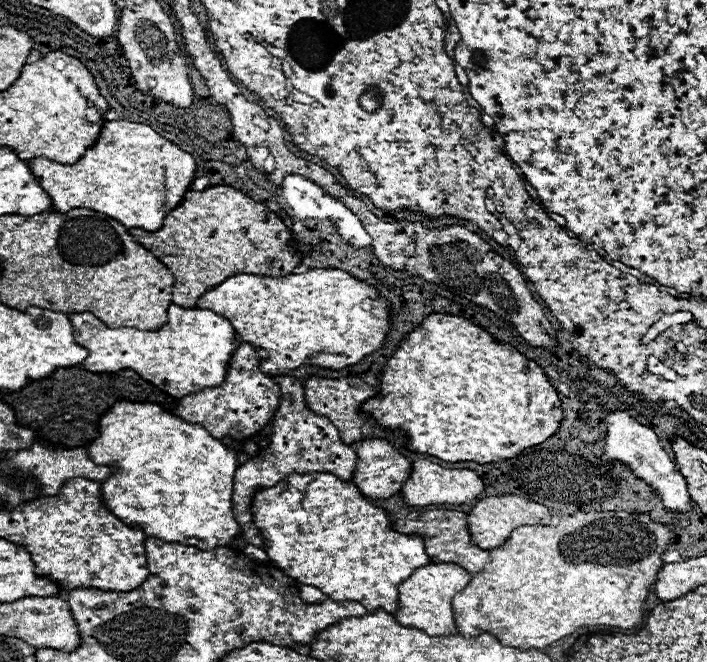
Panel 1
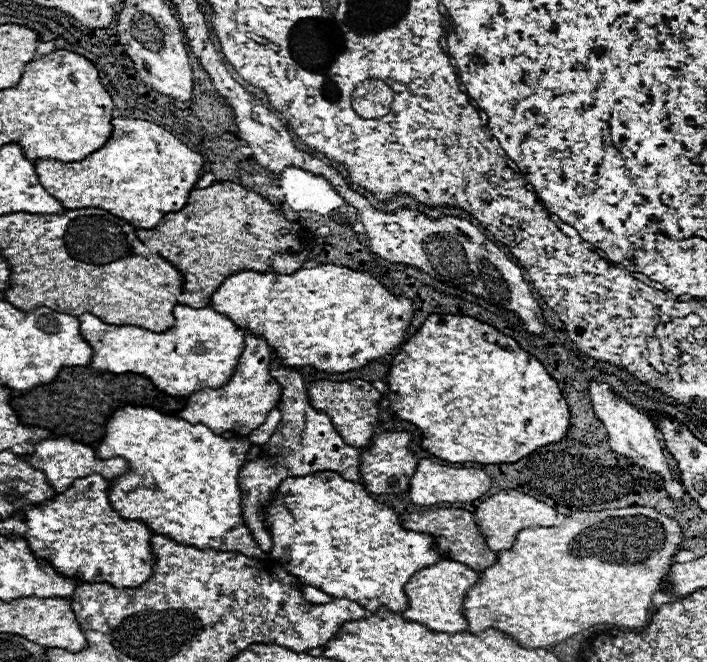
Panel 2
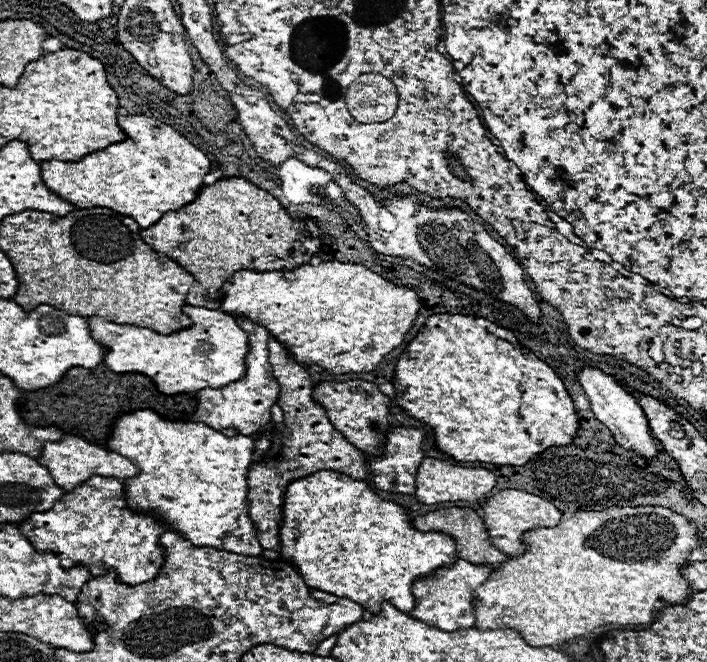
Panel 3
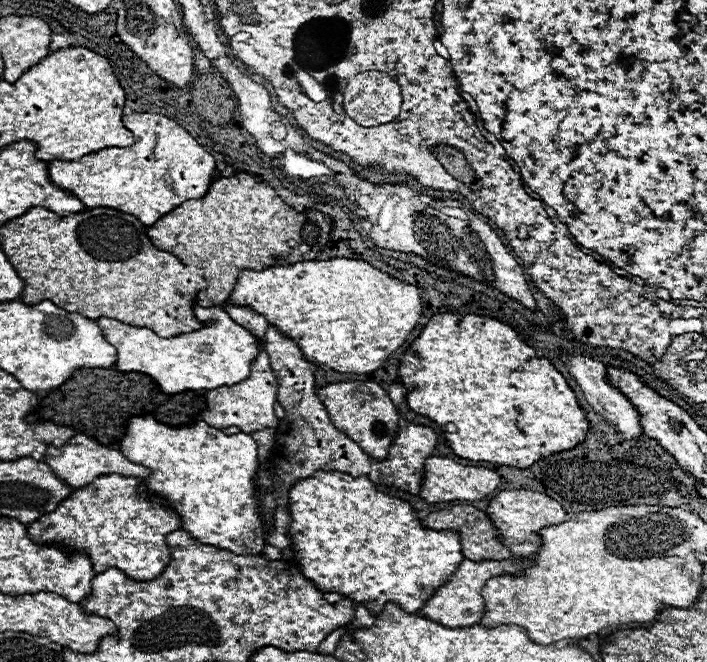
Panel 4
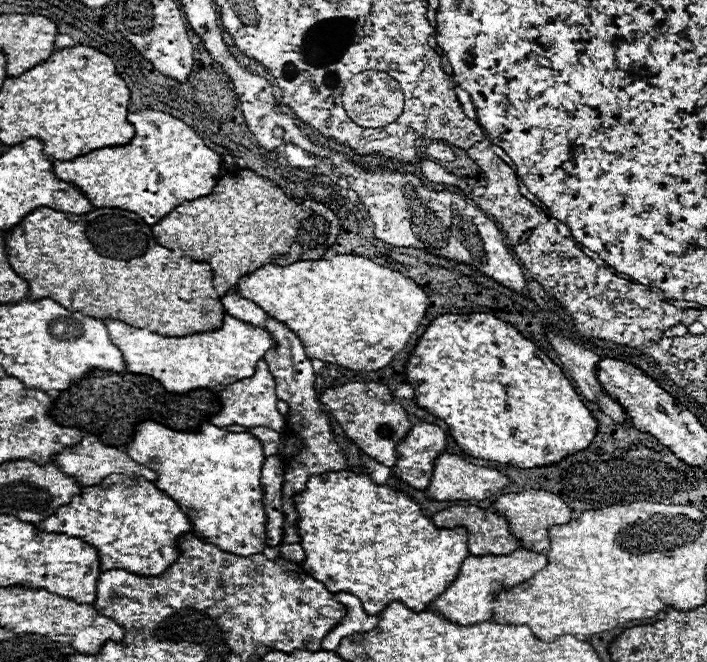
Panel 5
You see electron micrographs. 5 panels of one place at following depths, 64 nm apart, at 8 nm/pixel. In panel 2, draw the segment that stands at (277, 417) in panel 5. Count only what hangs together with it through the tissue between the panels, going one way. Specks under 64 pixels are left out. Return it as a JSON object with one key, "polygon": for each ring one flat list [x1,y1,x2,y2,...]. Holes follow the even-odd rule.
{"polygon":[[246,332,244,352,238,358,232,378,218,390,200,390,190,394,186,398,186,406,178,412,178,416,190,424,204,424,214,434,234,432,234,436,246,438,266,422,266,416,276,408,280,394,280,384,270,374,270,348,266,340,254,338,250,332]]}

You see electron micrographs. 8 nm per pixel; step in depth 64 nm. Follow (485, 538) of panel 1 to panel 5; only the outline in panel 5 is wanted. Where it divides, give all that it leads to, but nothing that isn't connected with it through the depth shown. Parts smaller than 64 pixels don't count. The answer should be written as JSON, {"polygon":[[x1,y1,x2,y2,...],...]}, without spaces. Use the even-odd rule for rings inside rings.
{"polygon":[[524,490,524,492,502,494,492,504,492,510,508,520,510,532,520,542,520,548,534,550,534,552,546,552,550,548,550,542,548,542,550,526,566,524,572,520,572,512,566,508,566,502,560,500,560,496,544,490]]}

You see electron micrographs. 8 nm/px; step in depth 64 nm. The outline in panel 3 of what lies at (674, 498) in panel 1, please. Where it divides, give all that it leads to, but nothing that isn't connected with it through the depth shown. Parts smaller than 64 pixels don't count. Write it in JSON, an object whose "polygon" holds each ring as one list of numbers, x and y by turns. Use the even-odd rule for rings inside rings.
{"polygon":[[586,368,578,374,578,380,590,400,592,412,596,414,596,418,612,432,614,440,618,446,626,448,626,450,634,450,638,456,642,458,654,458,658,452,658,440,654,438,648,418,644,414,644,410,640,408,640,404,622,388,618,386,608,374,596,370,596,368]]}

